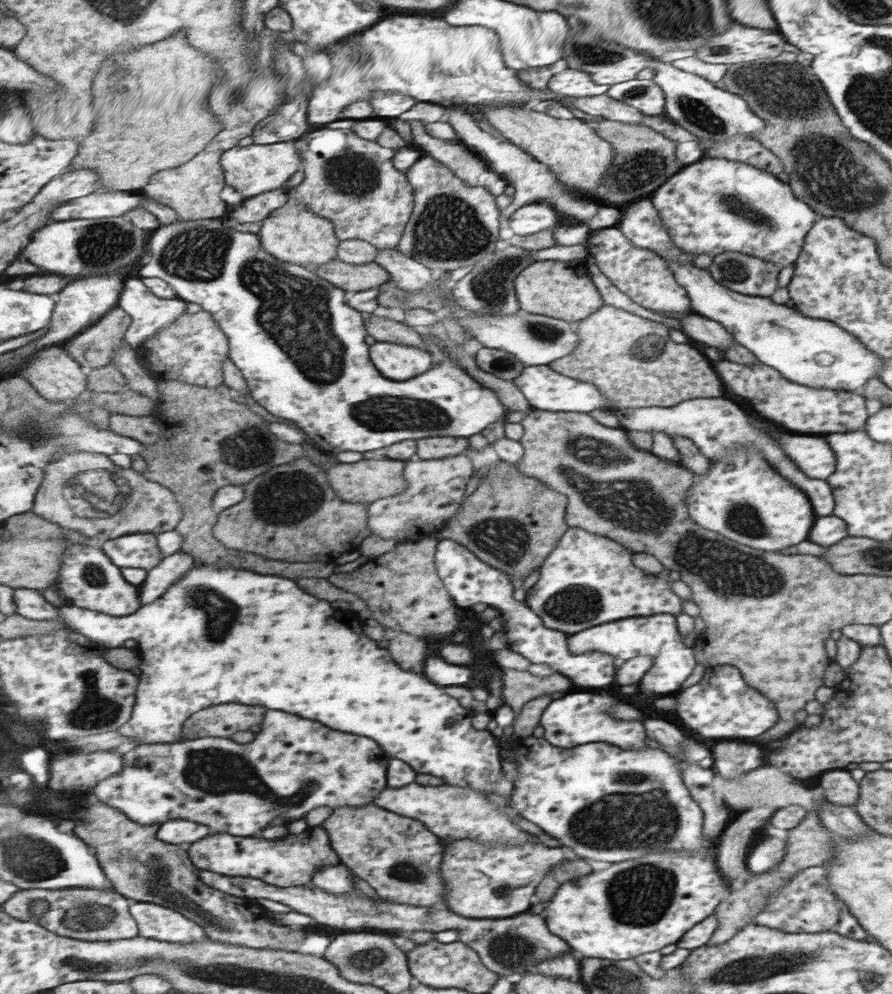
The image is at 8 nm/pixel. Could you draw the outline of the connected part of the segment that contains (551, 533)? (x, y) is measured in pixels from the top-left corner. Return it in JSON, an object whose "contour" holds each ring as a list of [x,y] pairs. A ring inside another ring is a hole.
{"contour":[[[500,460],[467,498],[463,508],[446,522],[447,527],[438,531],[435,540],[451,540],[464,546],[481,562],[521,582],[533,570],[541,569],[541,563],[569,529],[565,522],[568,502],[568,495],[559,494],[539,479],[525,476]]]}

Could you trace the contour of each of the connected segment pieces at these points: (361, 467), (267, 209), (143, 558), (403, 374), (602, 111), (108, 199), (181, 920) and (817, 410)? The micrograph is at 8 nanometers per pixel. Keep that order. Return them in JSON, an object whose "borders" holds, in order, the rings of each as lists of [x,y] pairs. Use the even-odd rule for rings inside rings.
{"borders":[[[[359,460],[355,464],[337,464],[329,470],[329,482],[344,501],[368,504],[401,493],[405,486],[408,488],[401,478],[401,468],[403,462],[393,460]]],[[[285,188],[277,189],[259,196],[246,199],[241,206],[230,212],[228,221],[235,220],[239,224],[247,222],[261,222],[271,216],[275,210],[285,206],[290,201]],[[233,216],[233,218],[231,218]]],[[[127,534],[116,540],[109,540],[102,547],[105,554],[122,569],[141,567],[149,572],[165,560],[156,534]]],[[[377,342],[371,345],[371,359],[385,378],[397,382],[415,378],[431,369],[431,358],[427,350],[405,346],[404,343]]],[[[605,94],[601,96],[589,96],[585,98],[570,98],[569,102],[575,108],[579,108],[585,114],[600,116],[605,120],[615,120],[625,124],[641,125],[643,115],[635,107],[623,104],[614,98],[609,98]]],[[[133,191],[91,193],[74,198],[71,202],[65,202],[65,206],[57,208],[51,214],[51,220],[125,217],[125,212],[131,212],[139,207],[141,207],[141,197],[139,193]]],[[[132,902],[133,918],[140,927],[140,935],[163,942],[191,944],[207,941],[203,926],[185,914],[148,902]]],[[[727,360],[711,363],[711,366],[719,375],[724,389],[727,388],[731,394],[745,400],[761,417],[795,433],[823,436],[829,432],[855,432],[863,429],[868,420],[869,411],[864,399],[852,391],[801,386],[789,382],[779,371],[765,366],[759,360],[755,360],[751,366]]]]}

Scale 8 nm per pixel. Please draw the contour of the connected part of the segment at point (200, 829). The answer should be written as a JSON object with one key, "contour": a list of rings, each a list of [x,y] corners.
{"contour":[[[181,818],[164,822],[161,829],[157,831],[159,840],[167,842],[167,844],[188,842],[192,845],[211,834],[213,834],[213,830],[209,826]]]}

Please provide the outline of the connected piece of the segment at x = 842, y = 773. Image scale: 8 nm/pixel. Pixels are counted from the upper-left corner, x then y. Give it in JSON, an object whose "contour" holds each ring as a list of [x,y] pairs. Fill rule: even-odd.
{"contour":[[[845,769],[825,771],[818,776],[826,801],[836,806],[855,808],[859,801],[860,787]]]}

